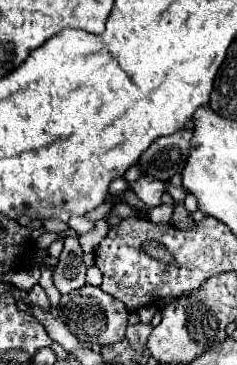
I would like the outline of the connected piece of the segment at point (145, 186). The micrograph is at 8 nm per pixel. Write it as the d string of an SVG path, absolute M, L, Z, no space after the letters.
M144 175L132 185L132 189L146 207L158 207L162 203L162 193L166 191L166 185L152 175Z

